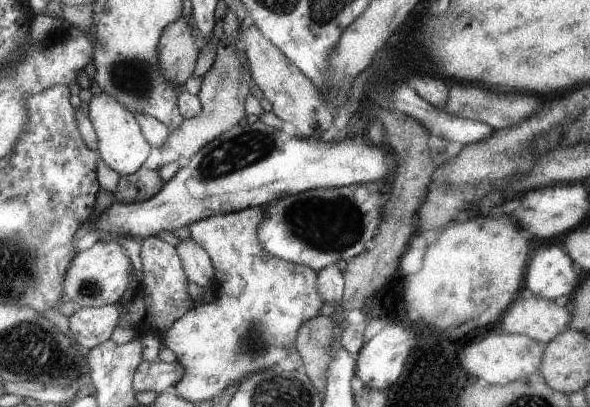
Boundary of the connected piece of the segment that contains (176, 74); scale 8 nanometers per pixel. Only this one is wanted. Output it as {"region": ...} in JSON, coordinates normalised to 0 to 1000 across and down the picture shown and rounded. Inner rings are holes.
{"region":[[[308,42],[276,74],[269,101],[271,179],[278,179],[278,194],[288,194],[298,214],[312,209],[327,184],[339,133],[325,84],[327,66]]]}

